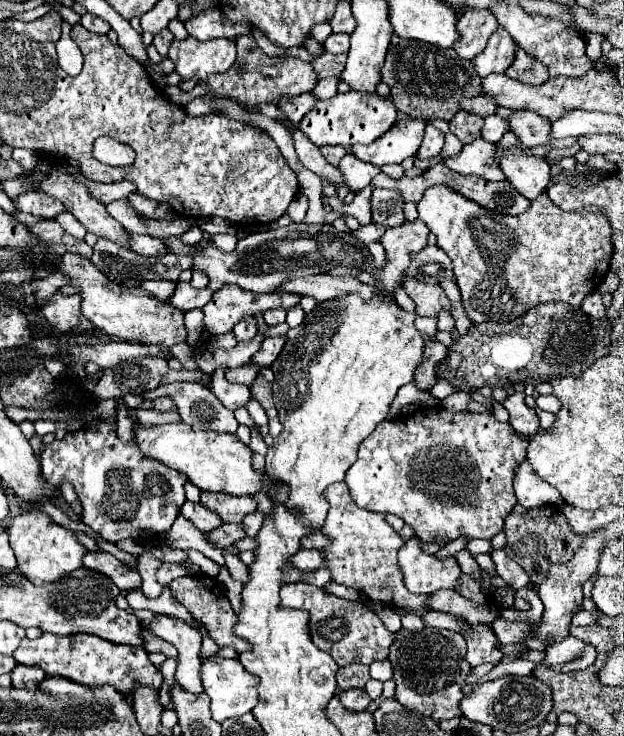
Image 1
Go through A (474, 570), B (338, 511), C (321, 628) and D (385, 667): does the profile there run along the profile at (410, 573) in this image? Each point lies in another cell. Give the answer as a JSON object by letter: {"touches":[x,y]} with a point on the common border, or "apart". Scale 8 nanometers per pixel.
{"A":{"touches":[458,565]},"B":{"touches":[402,576]},"C":"apart","D":"apart"}

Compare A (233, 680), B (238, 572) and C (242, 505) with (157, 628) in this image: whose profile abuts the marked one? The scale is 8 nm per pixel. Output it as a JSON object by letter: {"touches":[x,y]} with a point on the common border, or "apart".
{"A":{"touches":[200,677]},"B":"apart","C":"apart"}

